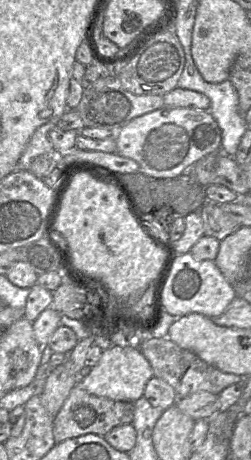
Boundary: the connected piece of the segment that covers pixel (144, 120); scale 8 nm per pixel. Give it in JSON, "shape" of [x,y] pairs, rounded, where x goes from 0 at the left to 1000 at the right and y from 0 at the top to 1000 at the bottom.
{"shape":[[[661,233],[514,263],[482,278],[466,335],[542,350],[554,374],[622,387],[693,387],[757,370],[817,339],[880,324],[884,285],[829,239]]]}

